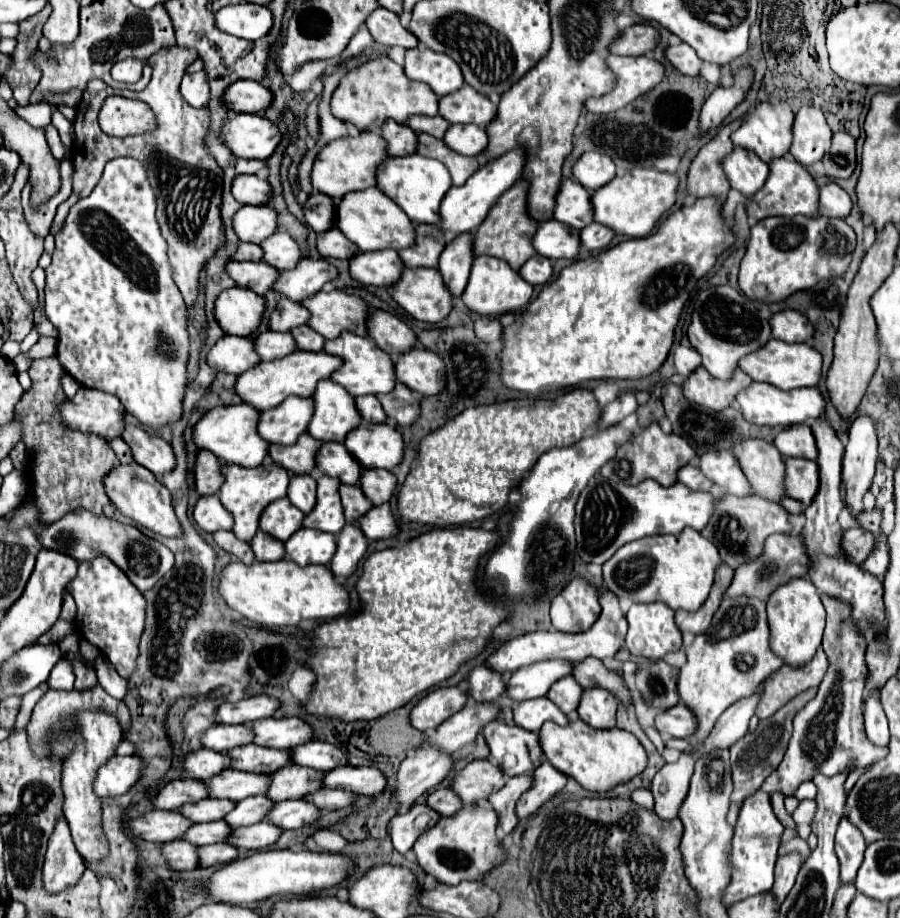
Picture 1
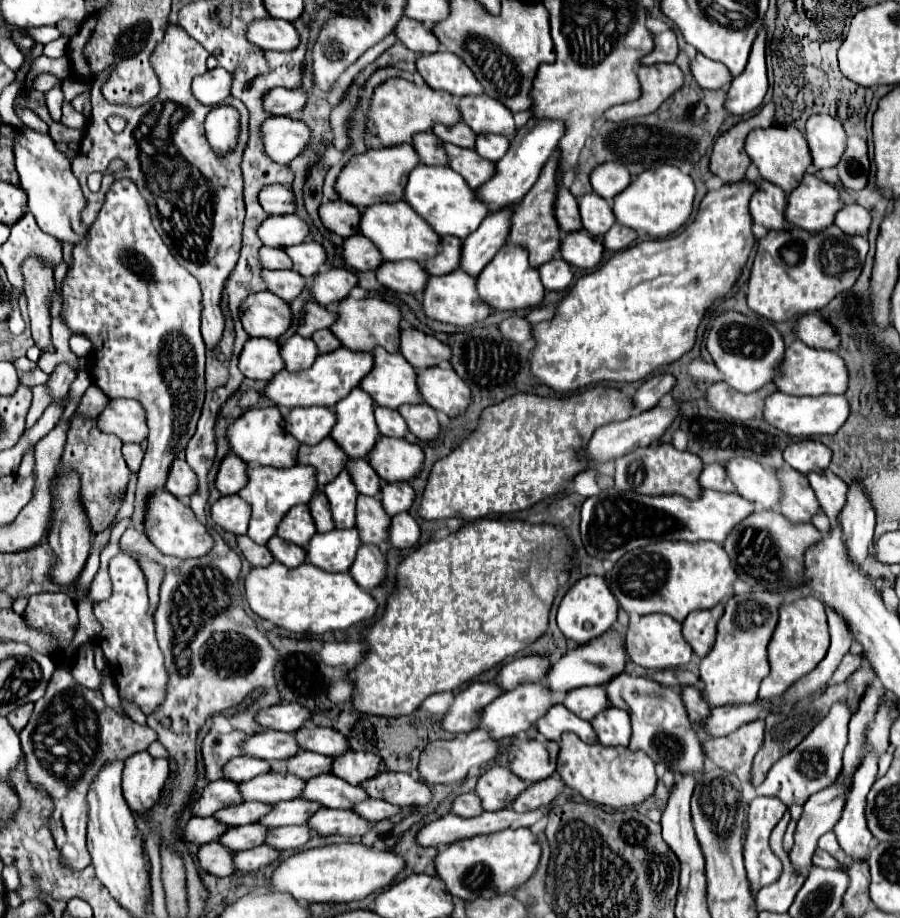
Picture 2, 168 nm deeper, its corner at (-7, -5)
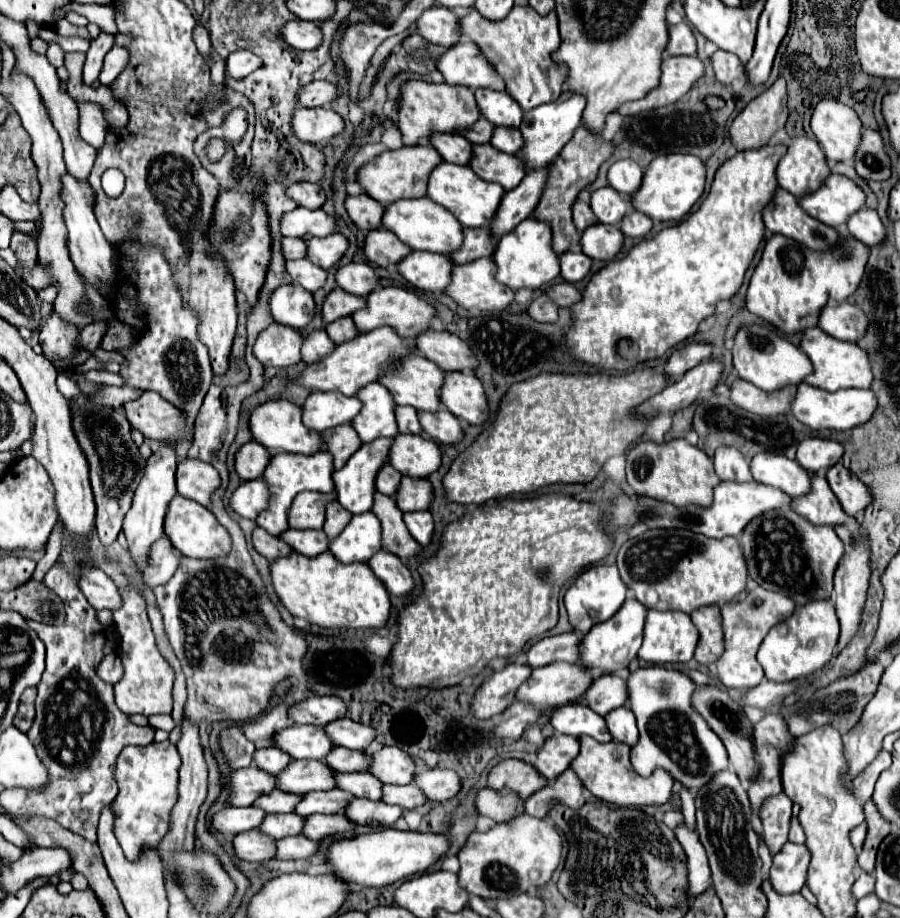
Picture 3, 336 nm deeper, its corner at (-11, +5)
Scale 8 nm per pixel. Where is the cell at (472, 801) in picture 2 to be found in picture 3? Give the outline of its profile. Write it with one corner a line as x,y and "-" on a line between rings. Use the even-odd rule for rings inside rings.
481,789
477,793
477,809
481,815
491,817
495,823
505,823
511,821
515,815
519,815
523,811
523,799
521,797
513,797
513,793
505,793
505,791
493,791
493,789

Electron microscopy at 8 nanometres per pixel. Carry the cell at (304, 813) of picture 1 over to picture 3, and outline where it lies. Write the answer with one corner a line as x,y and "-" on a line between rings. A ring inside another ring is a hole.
355,799
345,815
357,825
375,825
375,827
393,827
393,823
403,815
401,807
387,805
383,801
369,801
369,799

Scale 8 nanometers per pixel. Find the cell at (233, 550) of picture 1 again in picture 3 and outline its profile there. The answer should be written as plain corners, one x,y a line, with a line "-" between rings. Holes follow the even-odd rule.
257,527
255,531
253,531
253,547
263,555
263,557
267,557
269,561
275,561
275,559
279,559
279,557
287,557
293,549
285,543
285,541
281,541
279,537
275,537
275,535
269,535
265,529
261,529
261,527

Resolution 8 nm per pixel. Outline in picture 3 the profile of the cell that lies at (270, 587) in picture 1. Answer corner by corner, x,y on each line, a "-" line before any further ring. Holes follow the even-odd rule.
295,551
289,557
277,559
271,565
271,581
277,597
281,603
291,611
293,617
303,617
319,627
353,627
353,629
381,629
385,627
391,611
391,601
385,585
375,577
375,573
367,567
367,563
361,565
345,565
337,561
329,551
317,555
317,557
305,557
297,555

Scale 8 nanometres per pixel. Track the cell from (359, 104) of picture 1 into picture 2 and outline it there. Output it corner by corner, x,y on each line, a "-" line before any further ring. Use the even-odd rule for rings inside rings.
389,77
381,85
377,85
365,113
367,127
375,129
375,135
385,147
411,143
413,133
429,131
435,123
455,125
459,121
461,121
461,113
449,93
435,91
429,85
417,85
401,77

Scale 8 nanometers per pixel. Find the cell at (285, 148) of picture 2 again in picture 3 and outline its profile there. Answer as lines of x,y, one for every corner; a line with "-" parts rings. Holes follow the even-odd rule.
331,107
297,109
293,115
293,129
301,141
327,143
345,129
345,121

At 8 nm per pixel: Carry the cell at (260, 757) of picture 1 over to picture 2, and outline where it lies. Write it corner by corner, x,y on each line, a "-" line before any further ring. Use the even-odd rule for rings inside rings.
299,751
297,755
283,761
285,763
283,771
297,775
299,779
309,779
309,777
331,771
331,761
333,759
327,755
319,755
313,751

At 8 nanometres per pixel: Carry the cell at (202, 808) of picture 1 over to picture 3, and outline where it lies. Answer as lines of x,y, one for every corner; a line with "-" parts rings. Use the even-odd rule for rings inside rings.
275,789
273,793
261,795
255,801
255,807
263,809
265,813
293,813
295,805
301,801
303,795
295,795
295,793
285,793
281,789

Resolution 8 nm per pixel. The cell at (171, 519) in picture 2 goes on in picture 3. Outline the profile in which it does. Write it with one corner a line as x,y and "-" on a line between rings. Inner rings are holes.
177,495
167,509
165,535
171,539
173,547
181,555
193,557
193,559
219,559
231,551
231,537
229,537
227,529
215,519
215,515
207,507
203,507
195,501
189,501
181,495

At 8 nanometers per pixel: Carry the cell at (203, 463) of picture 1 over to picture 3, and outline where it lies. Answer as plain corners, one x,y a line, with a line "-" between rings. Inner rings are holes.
249,441
247,445
243,445
237,455
235,455
235,469
239,473
239,477
243,481
249,481
249,479
257,479
263,475
267,463
269,463
271,455
269,451
257,443
257,441

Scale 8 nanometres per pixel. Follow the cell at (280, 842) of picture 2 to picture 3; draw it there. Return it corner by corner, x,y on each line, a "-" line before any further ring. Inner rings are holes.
343,813
341,815
309,815
305,817
305,827
303,827
303,835
315,841
321,841
329,835
337,835
337,833
347,833
353,831
355,825
353,821
345,819

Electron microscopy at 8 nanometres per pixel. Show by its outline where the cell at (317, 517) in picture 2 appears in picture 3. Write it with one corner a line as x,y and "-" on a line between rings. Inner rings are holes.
331,501
327,505
327,517
325,517
325,525
323,525
323,531
329,539
333,539
337,533
341,533
341,529
351,521
351,513
347,509
343,509
339,505
339,501

